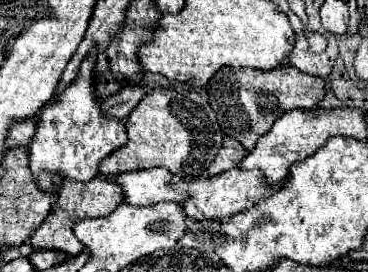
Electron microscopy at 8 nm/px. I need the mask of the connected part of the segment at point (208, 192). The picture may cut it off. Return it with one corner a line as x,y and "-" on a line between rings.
239,167
223,171
221,175
215,175
215,177
197,178
193,181
175,180
173,187
183,189
191,195
183,203
183,209
189,219
197,219
197,221
201,221
201,219
227,219
243,209
253,207
257,201
269,197
275,191
269,183
265,183
265,175
261,175
259,169
245,171

